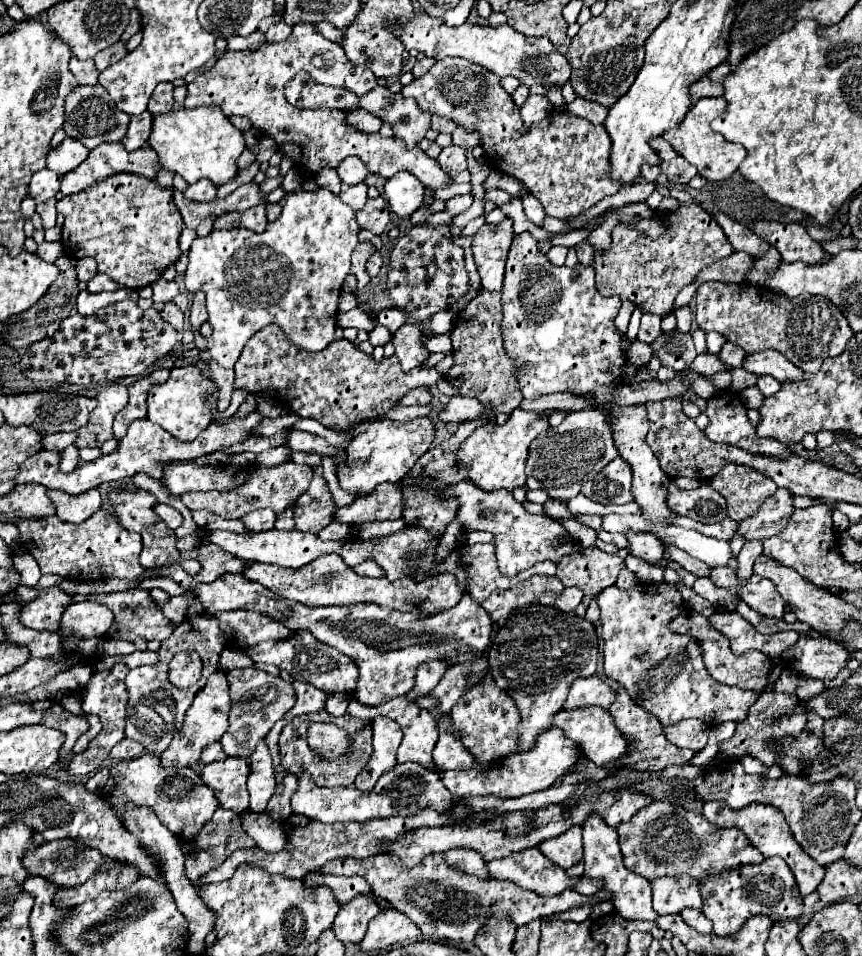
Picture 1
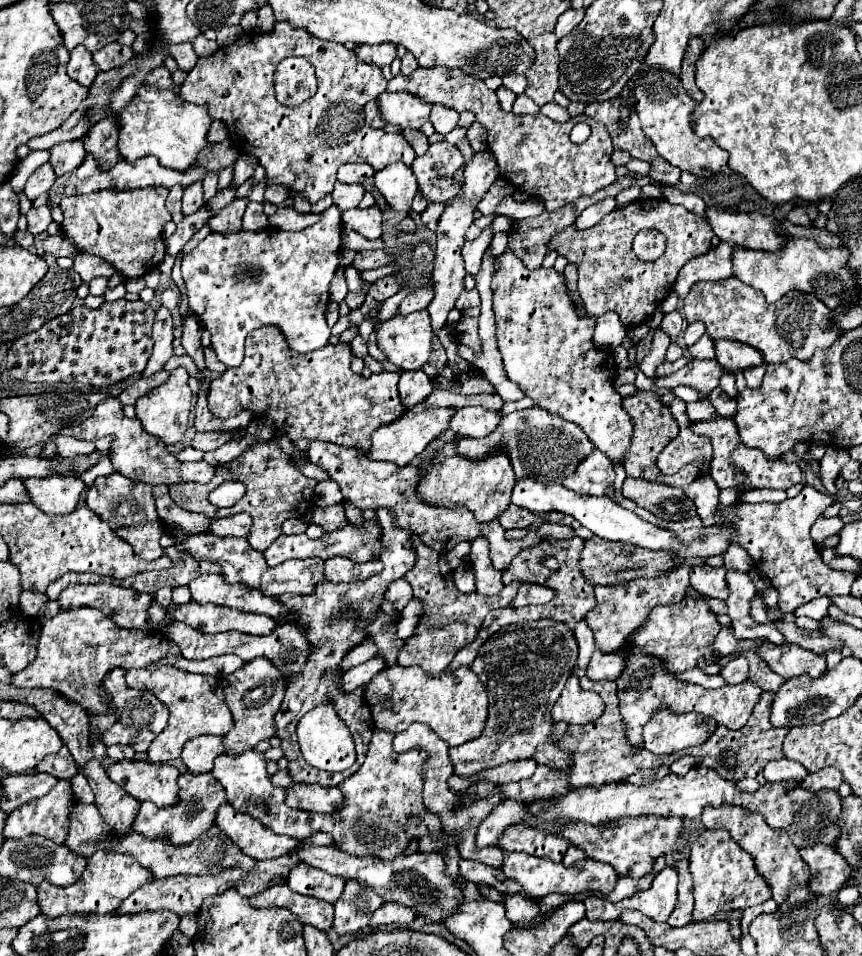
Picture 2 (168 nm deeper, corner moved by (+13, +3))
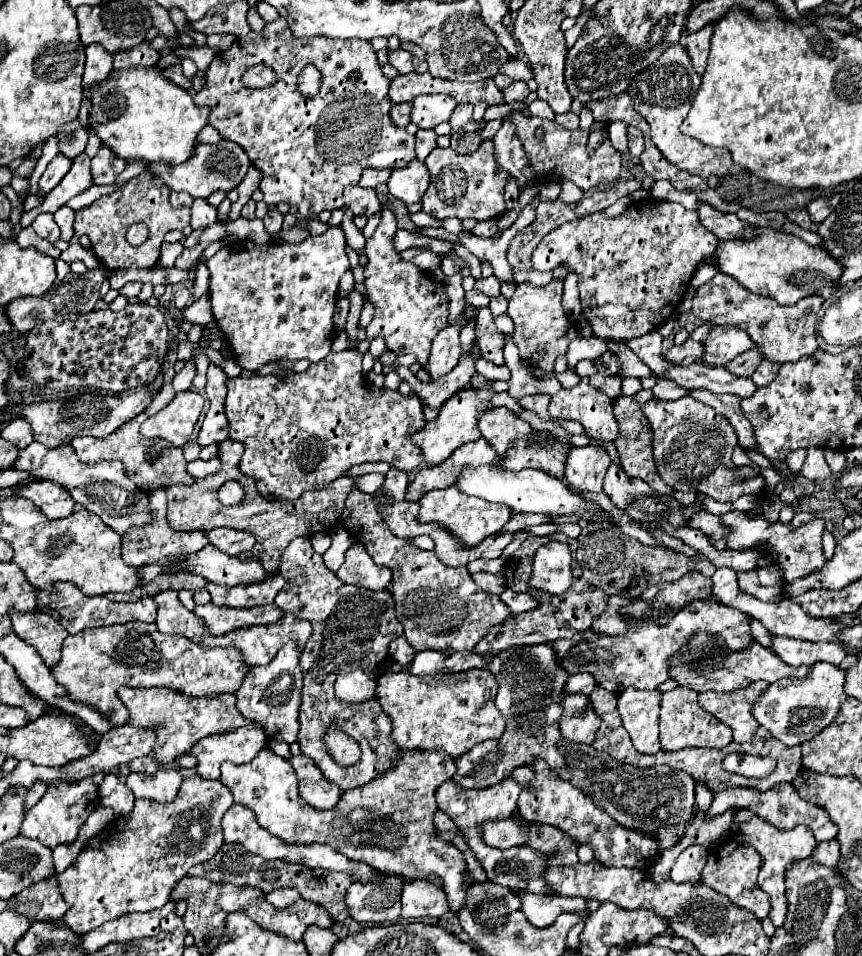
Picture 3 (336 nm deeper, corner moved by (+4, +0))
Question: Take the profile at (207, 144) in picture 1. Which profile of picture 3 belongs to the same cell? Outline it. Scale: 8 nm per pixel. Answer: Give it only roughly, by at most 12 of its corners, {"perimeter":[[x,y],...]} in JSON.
{"perimeter":[[158,68],[114,70],[90,126],[126,162],[182,164],[210,108]]}

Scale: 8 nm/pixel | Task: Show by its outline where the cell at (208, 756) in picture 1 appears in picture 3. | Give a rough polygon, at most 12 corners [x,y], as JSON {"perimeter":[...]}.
{"perimeter":[[256,722],[192,748],[196,774],[218,780],[222,762],[246,764],[264,748]]}

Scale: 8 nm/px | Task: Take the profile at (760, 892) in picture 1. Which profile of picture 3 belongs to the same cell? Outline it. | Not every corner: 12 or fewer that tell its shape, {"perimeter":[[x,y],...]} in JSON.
{"perimeter":[[728,840],[710,848],[702,882],[762,920],[760,854]]}

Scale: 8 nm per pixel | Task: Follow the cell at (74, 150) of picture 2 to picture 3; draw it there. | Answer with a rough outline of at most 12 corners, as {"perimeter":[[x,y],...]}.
{"perimeter":[[72,158],[70,172],[48,192],[40,210],[54,212],[92,186],[90,158]]}

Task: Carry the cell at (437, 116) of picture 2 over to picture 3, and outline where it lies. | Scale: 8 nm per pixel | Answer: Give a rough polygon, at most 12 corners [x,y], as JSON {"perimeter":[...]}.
{"perimeter":[[458,104],[448,120],[458,132],[470,118],[472,106]]}

